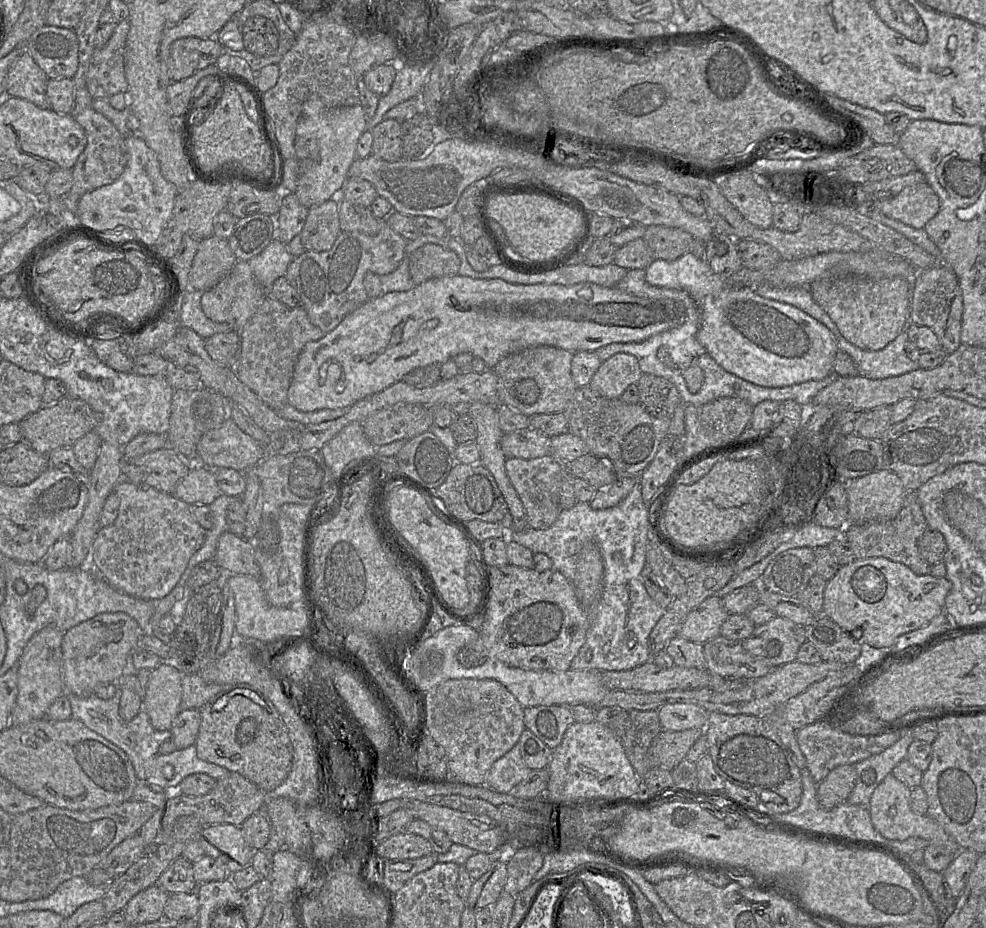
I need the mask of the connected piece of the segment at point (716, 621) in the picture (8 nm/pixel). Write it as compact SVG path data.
M712 595L687 615L678 635L691 642L705 644L721 635L721 626L729 615L723 604L723 597Z

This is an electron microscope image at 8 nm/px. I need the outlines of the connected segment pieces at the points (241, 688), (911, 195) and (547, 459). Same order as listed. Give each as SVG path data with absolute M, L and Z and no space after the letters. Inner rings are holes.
M245 683L224 687L201 708L195 746L201 760L243 775L264 792L282 784L294 764L294 749L278 711L264 694Z
M927 182L905 187L897 195L879 199L867 209L877 209L883 215L911 227L921 229L940 208L938 195Z
M551 455L534 459L506 458L505 469L523 503L528 526L533 529L549 528L562 511L560 488L566 470Z

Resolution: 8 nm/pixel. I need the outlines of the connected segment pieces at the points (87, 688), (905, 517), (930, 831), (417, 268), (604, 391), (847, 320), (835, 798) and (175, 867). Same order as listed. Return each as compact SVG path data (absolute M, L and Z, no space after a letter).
M123 612L98 614L66 631L61 644L65 692L87 697L94 694L99 684L116 683L130 669L130 656L141 633L137 621Z
M907 491L903 507L896 518L886 522L864 525L847 524L844 535L849 542L855 559L885 557L908 566L918 575L931 574L932 566L919 551L919 539L928 529L928 524L918 501L916 491Z
M892 773L886 775L873 791L869 801L869 813L874 828L889 840L905 840L909 837L926 839L930 844L950 848L955 855L962 850L958 843L933 819L918 815L910 808L911 788L898 780Z
M425 244L409 257L409 274L414 285L428 280L458 275L460 268L458 255L436 244Z
M617 353L603 361L588 387L608 399L619 399L628 386L637 381L643 372L635 356Z
M821 277L809 285L815 302L853 345L877 351L886 347L910 320L910 280L904 277Z
M854 764L841 765L831 770L818 784L817 800L819 805L830 810L846 802L854 788L855 780Z
M181 856L159 876L156 884L168 894L196 892L199 885L194 878L192 863Z

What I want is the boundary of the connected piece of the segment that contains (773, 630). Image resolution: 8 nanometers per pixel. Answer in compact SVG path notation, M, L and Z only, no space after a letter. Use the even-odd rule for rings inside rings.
M776 616L757 625L751 636L741 642L748 653L776 668L795 661L800 646L806 641L804 626Z

